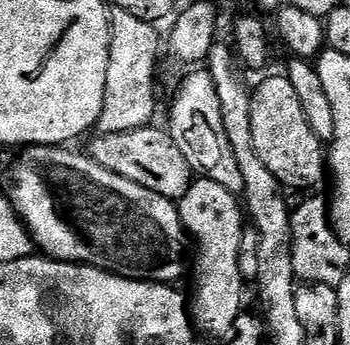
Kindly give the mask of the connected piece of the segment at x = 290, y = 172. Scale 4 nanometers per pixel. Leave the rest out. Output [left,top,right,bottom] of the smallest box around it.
[250,76,325,189]

